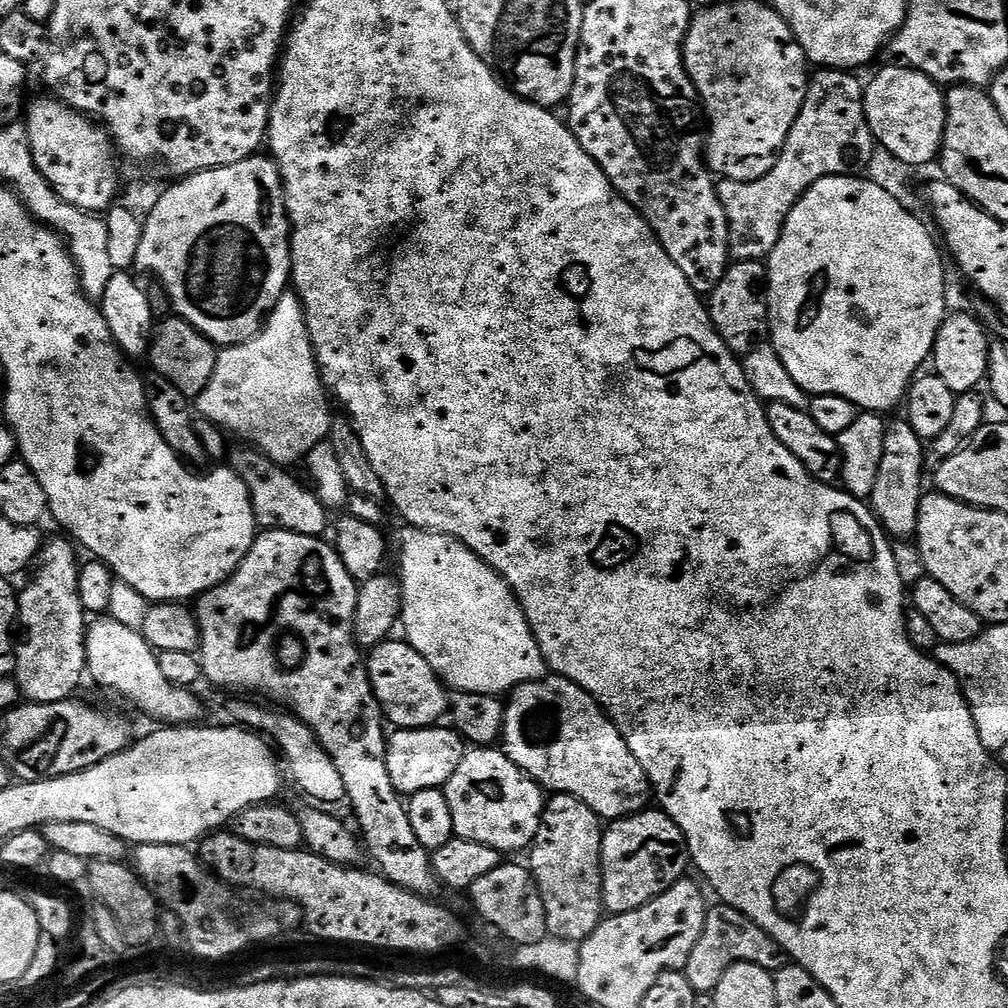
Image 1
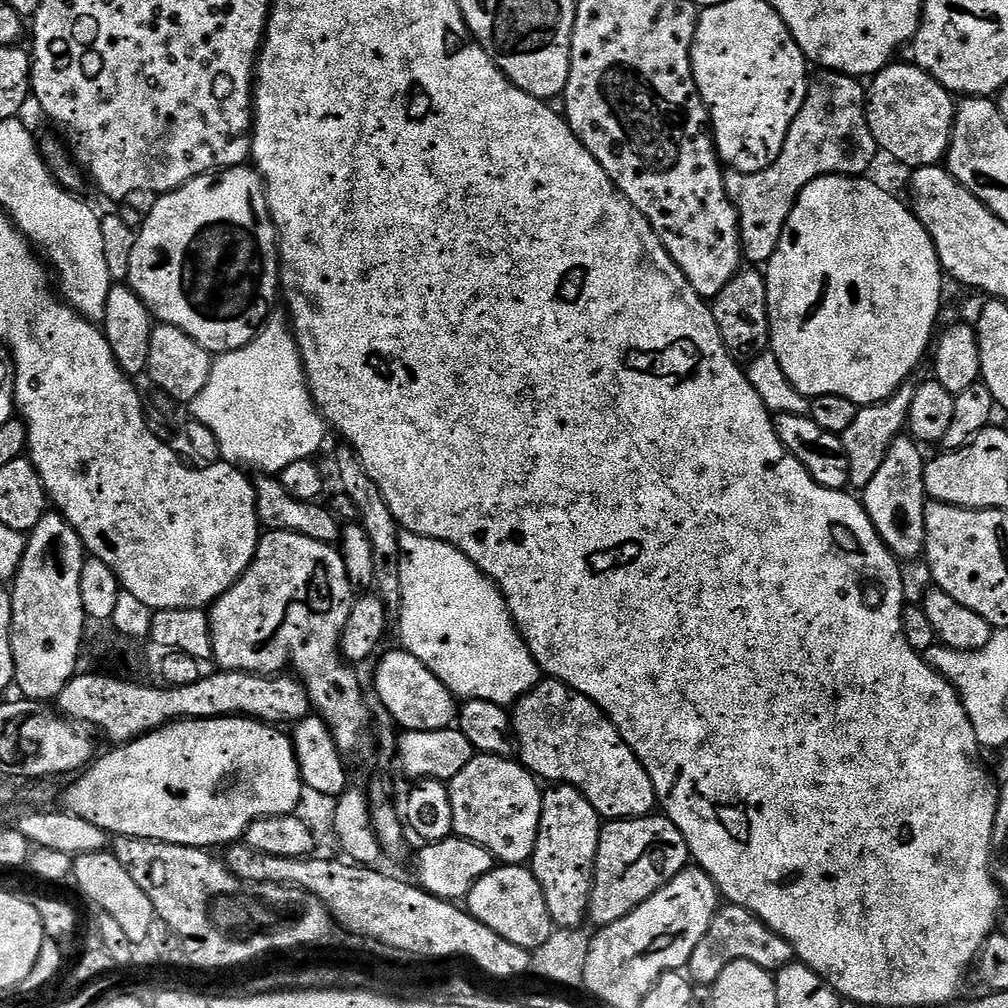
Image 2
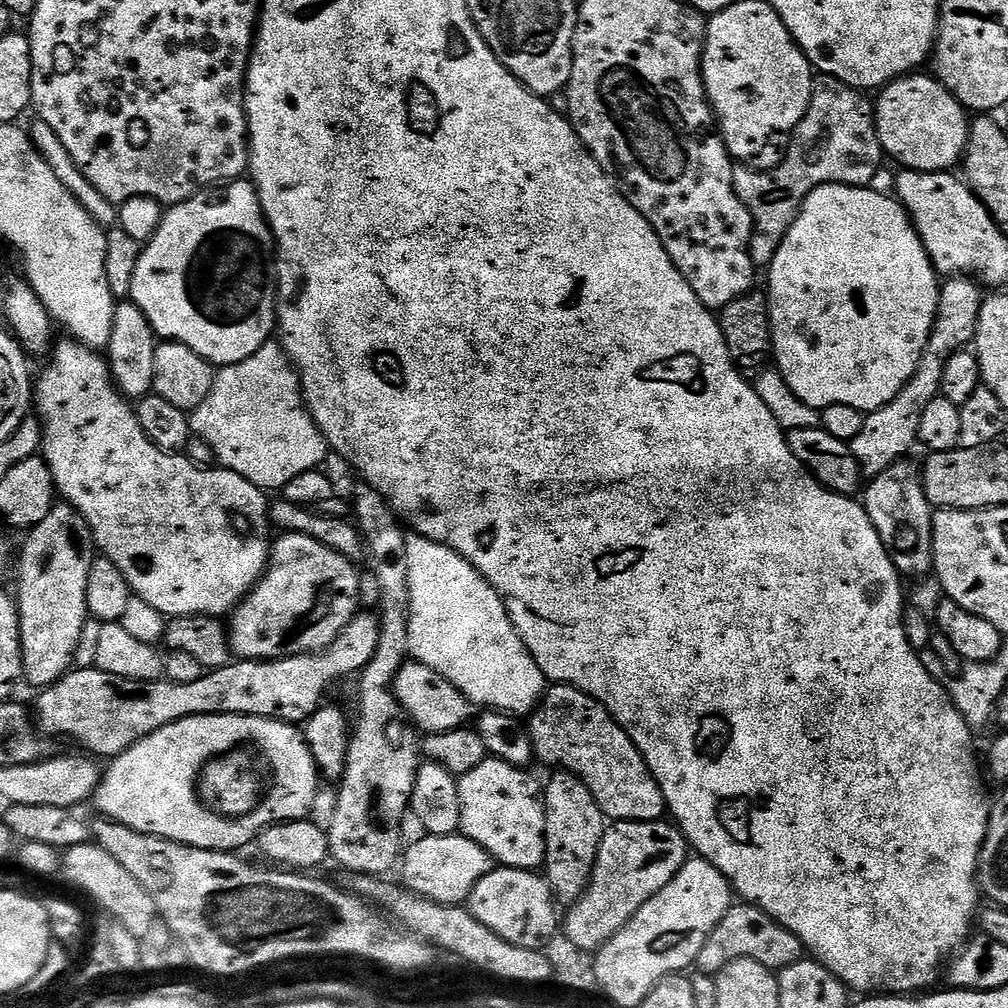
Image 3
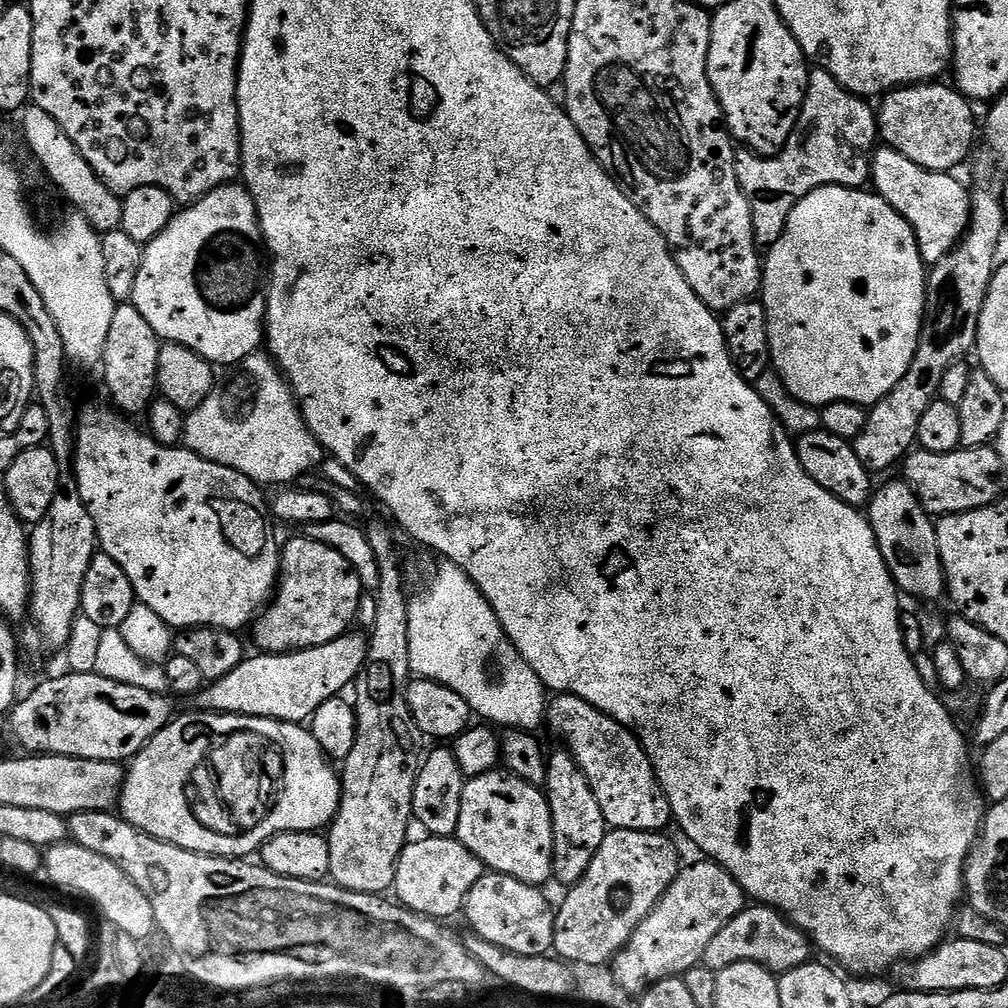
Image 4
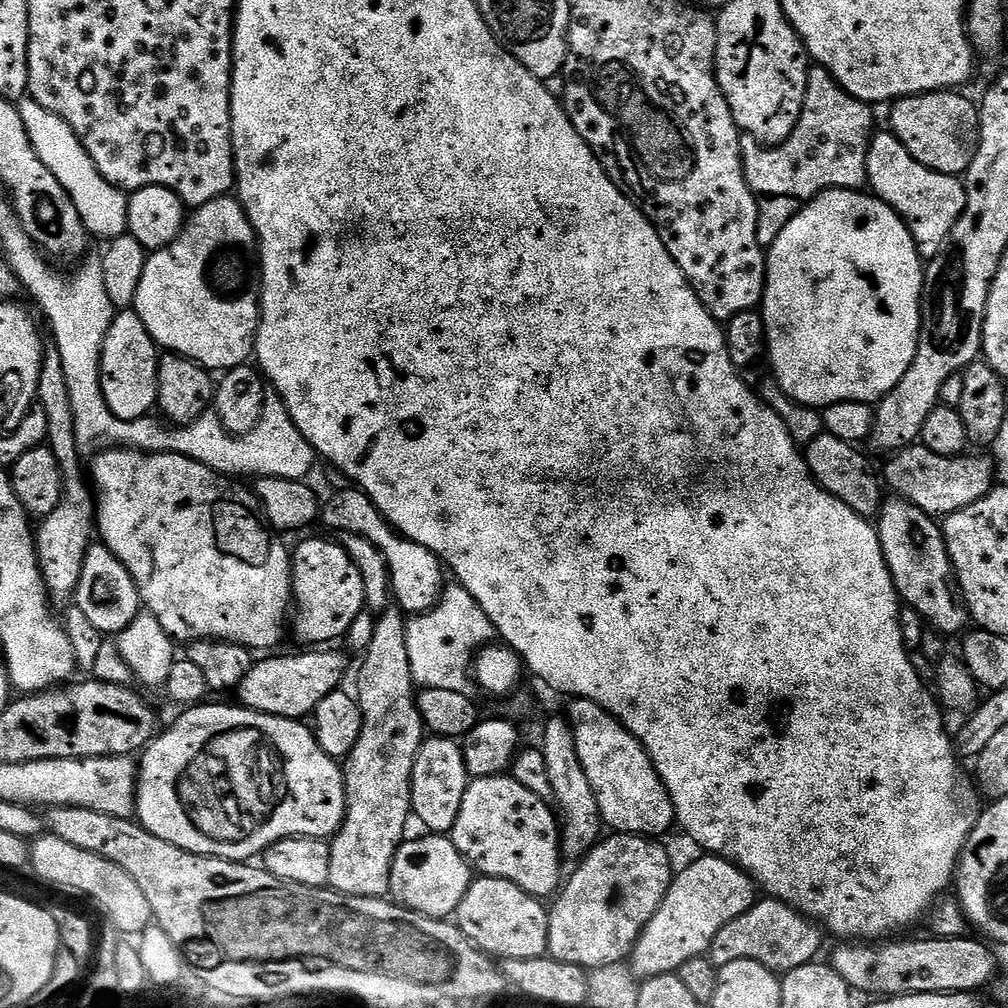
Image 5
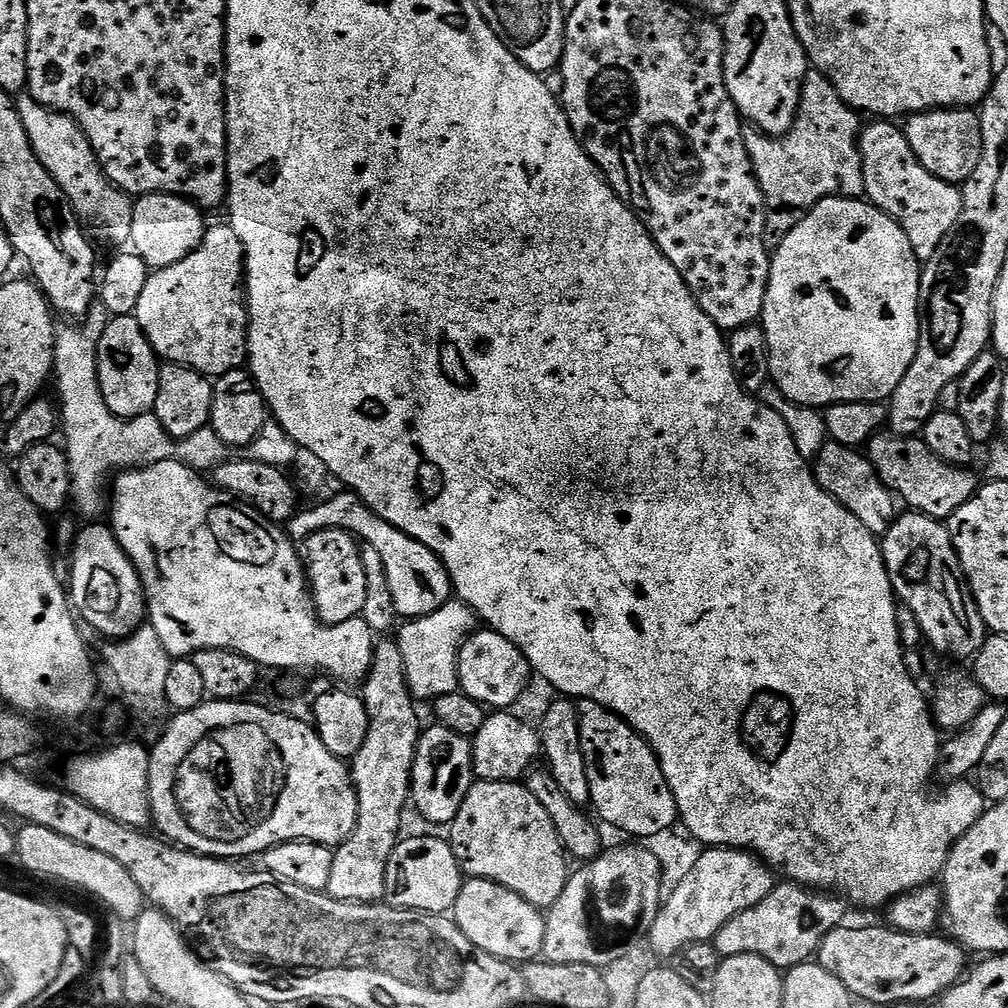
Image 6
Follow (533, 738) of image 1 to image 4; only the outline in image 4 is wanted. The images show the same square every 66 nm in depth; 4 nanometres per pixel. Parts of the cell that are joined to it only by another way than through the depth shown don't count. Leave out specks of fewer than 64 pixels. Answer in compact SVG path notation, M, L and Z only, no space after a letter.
M556 694L548 700L546 724L564 739L563 747L571 752L602 806L609 829L629 828L643 832L664 832L672 820L672 807L656 780L656 771L639 740L617 720L590 706L582 698Z

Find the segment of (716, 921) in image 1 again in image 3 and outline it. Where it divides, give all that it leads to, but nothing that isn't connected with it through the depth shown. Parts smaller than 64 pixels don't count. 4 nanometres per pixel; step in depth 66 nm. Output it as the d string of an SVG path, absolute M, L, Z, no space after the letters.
M736 902L728 909L722 922L714 926L710 938L706 938L706 946L702 946L695 967L705 976L716 976L723 968L730 966L730 962L753 960L779 974L786 970L786 966L794 966L805 959L805 956L804 944L797 936L790 934L786 926L774 922L770 914L766 914L754 904Z

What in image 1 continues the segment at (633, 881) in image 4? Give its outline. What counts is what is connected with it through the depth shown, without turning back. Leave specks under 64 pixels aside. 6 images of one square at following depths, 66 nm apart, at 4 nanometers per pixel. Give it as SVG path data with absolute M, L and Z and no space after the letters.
M645 810L633 816L623 816L621 820L613 820L604 828L604 841L600 851L600 872L604 875L604 907L609 913L629 912L646 906L654 898L658 898L670 886L685 879L687 868L690 868L688 839L682 834L680 827L668 817L663 810Z

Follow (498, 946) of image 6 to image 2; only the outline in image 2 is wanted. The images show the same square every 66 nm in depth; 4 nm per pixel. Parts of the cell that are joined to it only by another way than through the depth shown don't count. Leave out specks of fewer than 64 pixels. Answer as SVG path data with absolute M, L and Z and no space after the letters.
M518 864L494 866L485 876L478 878L466 897L466 910L482 926L490 926L494 934L502 934L506 942L535 950L542 946L554 933L550 910L546 910L546 894L538 886L538 878L531 867Z

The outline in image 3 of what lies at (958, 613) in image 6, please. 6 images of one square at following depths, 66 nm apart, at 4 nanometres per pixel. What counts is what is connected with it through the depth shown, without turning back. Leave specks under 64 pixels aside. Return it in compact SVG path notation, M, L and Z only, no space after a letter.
M901 462L882 470L882 474L871 477L872 484L863 489L862 503L870 522L874 522L874 530L878 530L878 538L888 548L888 556L894 562L896 571L901 577L924 578L933 571L932 566L932 514L933 507L929 504L926 494L924 493L924 477L921 469L916 468L909 462Z

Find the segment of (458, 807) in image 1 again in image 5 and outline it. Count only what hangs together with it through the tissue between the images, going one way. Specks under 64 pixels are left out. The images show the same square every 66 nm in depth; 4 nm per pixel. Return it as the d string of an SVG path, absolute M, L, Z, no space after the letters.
M505 774L475 778L469 783L466 794L462 798L462 810L458 810L458 818L454 822L450 838L461 856L480 876L502 878L518 886L529 896L545 898L544 896L548 895L551 897L562 884L562 876L560 880L561 835L562 828L558 823L557 813L550 807L549 801L538 798L538 794L530 794L530 790L522 786L522 782L513 780L511 775Z

